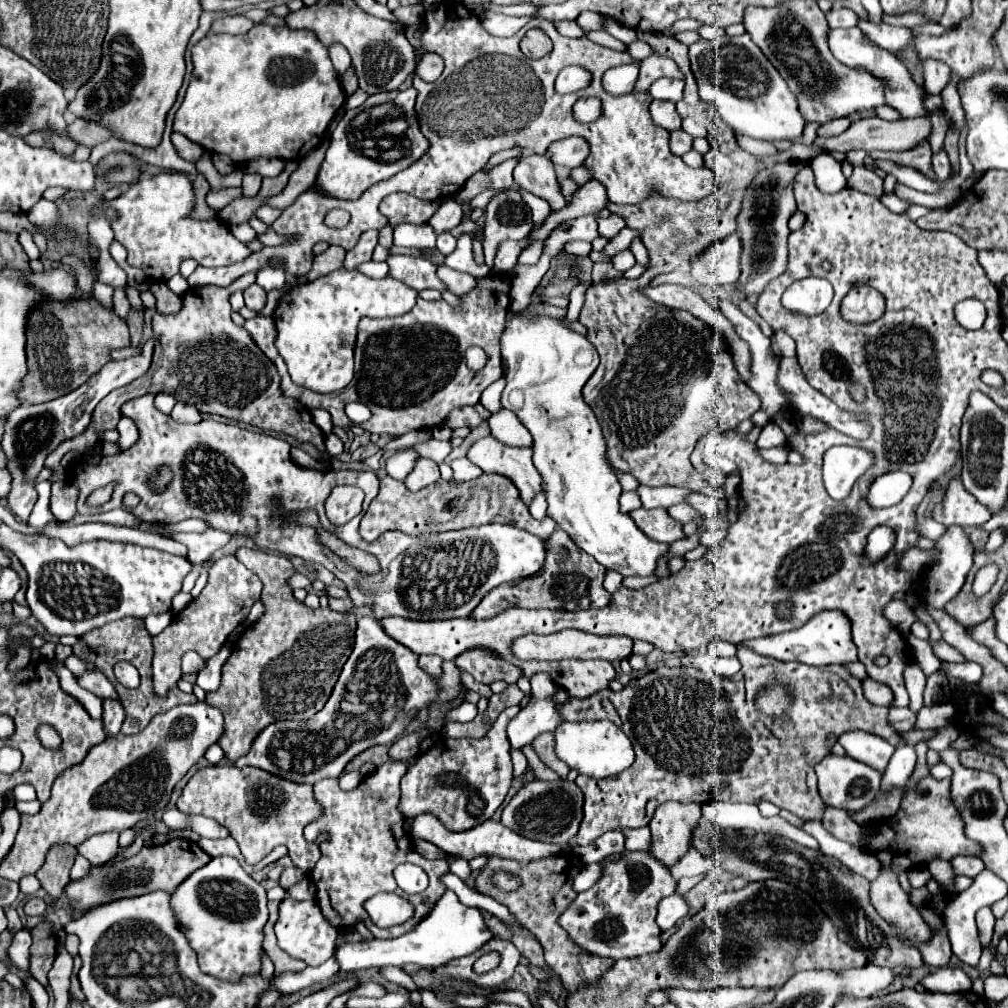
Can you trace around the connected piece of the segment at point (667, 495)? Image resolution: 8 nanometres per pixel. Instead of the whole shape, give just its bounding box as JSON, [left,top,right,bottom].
[637,487,691,509]

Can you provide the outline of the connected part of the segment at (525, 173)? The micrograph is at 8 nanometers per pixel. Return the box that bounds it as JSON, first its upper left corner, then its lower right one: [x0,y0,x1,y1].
[513,155,565,211]

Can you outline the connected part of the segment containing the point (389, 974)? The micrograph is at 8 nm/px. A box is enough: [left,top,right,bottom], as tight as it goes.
[381,967,415,989]

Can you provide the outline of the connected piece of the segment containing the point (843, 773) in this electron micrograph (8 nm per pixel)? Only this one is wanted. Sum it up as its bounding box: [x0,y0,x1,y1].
[817,753,881,811]

